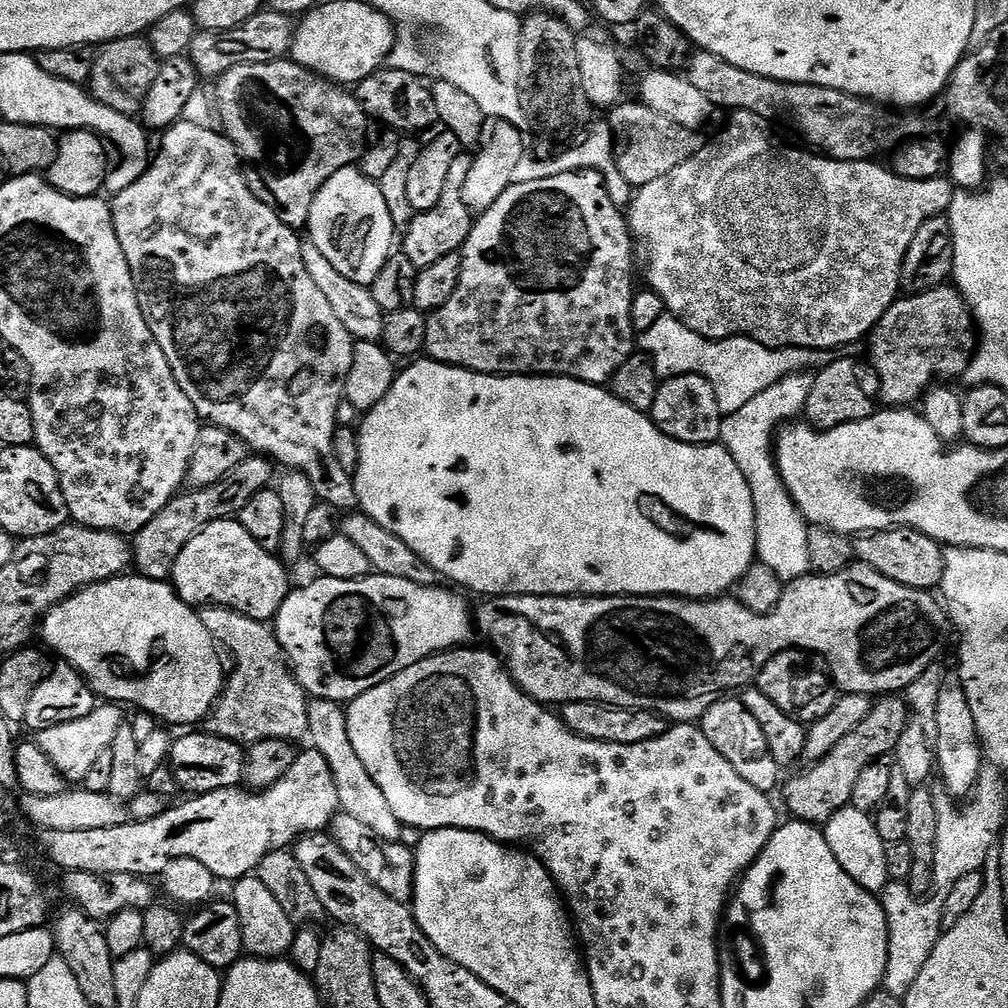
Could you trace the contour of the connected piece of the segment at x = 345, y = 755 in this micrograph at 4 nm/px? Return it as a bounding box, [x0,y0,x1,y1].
[308,699,400,842]

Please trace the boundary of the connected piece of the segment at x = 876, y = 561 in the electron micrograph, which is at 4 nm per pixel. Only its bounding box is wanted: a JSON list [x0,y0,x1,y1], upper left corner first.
[854,528,944,592]

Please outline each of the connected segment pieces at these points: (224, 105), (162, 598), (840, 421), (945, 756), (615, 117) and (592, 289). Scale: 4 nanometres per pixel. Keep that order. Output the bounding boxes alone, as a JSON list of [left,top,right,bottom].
[[214,58,370,230],[42,574,226,726],[802,359,880,428],[934,678,982,797],[607,102,702,189],[424,168,638,385]]

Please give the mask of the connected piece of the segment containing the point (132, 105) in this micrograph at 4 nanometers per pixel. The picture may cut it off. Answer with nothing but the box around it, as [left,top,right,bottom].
[86,35,161,117]

